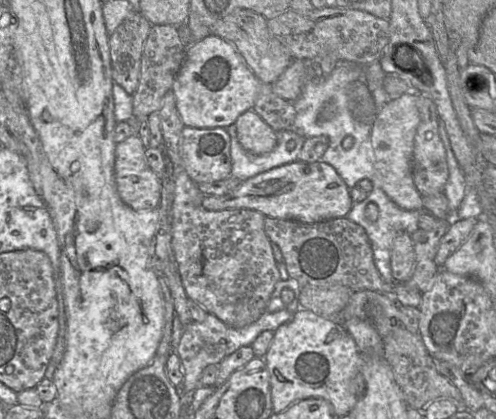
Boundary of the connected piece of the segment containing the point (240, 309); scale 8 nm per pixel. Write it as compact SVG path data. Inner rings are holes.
M173 91L167 92L158 112L163 137L162 150L173 167L174 199L171 207L171 244L182 284L188 299L200 304L209 314L213 314L228 327L243 328L258 320L265 312L276 283L281 280L273 256L271 241L264 231L265 216L251 209L227 209L210 211L202 206L204 194L185 171L179 153L179 141L183 124L176 108Z

